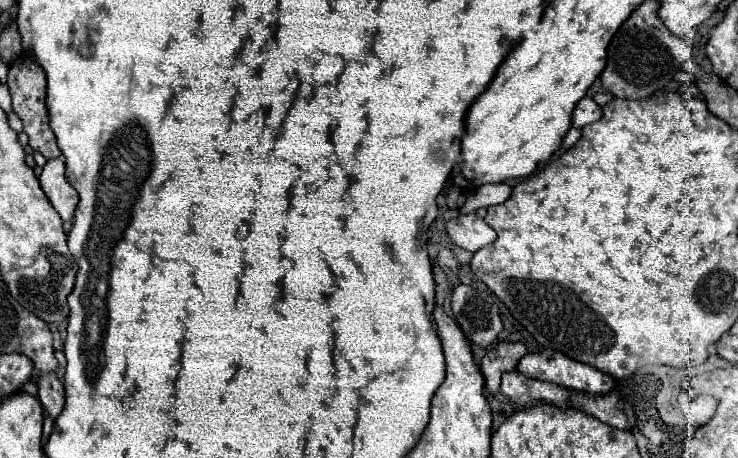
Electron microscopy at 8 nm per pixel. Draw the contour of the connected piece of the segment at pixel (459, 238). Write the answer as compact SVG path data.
M463 214L463 216L451 218L447 222L447 232L457 246L469 252L477 252L489 246L497 238L495 230L477 214Z

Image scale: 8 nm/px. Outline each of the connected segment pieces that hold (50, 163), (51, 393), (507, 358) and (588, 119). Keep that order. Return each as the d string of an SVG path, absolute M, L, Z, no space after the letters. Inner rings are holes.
M61 158L47 160L47 164L43 166L43 172L39 176L39 182L41 182L41 188L47 194L49 202L53 204L53 208L61 216L61 220L71 220L73 210L79 202L79 196L73 190L73 186L65 180L63 160Z
M49 372L49 376L37 376L37 386L39 386L39 400L45 408L45 412L51 418L57 418L57 414L61 414L63 402L65 402L63 380L59 376L53 376L53 372Z
M501 342L495 350L489 350L481 360L481 372L485 376L485 384L491 392L499 392L499 378L503 372L515 370L517 362L527 354L527 348L519 342L505 344Z
M585 96L583 100L577 102L571 122L573 122L573 128L583 128L585 124L591 124L591 122L595 122L599 118L601 118L601 106L597 106L593 102L593 98Z

